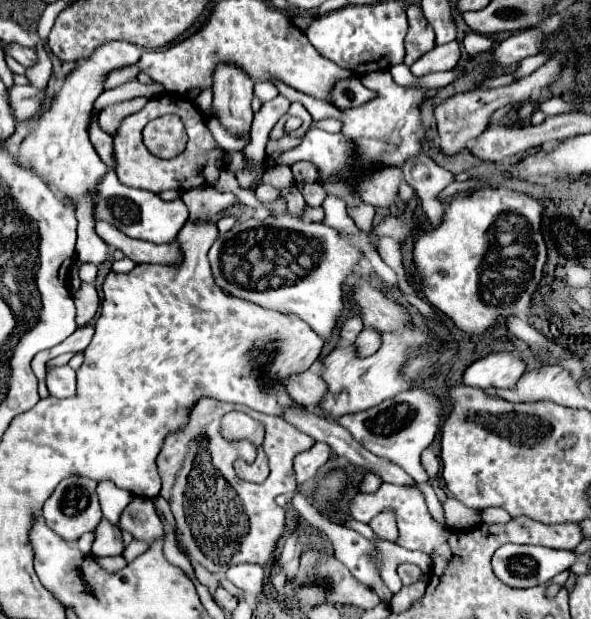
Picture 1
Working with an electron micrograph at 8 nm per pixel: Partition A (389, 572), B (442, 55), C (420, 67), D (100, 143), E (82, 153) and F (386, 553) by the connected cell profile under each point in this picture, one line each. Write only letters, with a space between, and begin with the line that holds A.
A F
B C
D
E

